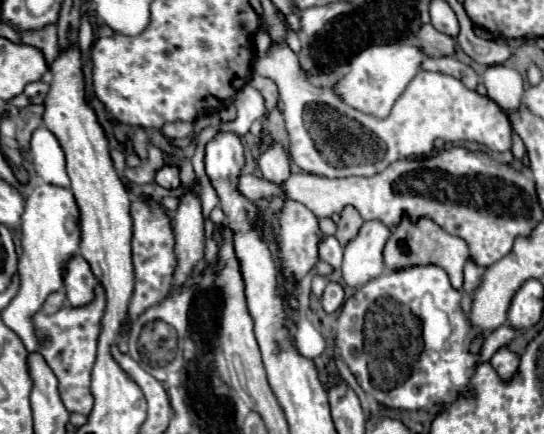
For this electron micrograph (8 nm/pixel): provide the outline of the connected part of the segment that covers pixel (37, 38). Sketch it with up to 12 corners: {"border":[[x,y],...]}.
{"border":[[56,28],[20,34],[24,44],[38,48],[48,66],[58,58]]}

